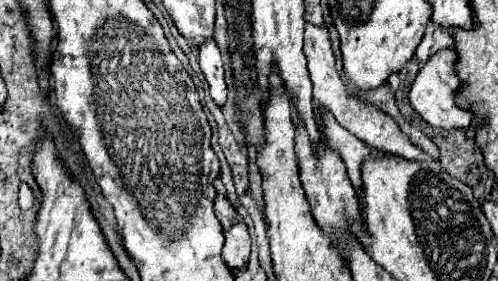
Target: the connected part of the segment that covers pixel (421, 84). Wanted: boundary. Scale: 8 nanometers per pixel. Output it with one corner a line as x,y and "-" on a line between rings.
452,48
438,50
436,54
432,54
430,60
420,68
418,76
414,78
408,96
410,106
420,114
420,118
436,128
468,128
472,122
472,112
458,108
454,102
454,94
460,84
454,72
454,62
456,62
456,52

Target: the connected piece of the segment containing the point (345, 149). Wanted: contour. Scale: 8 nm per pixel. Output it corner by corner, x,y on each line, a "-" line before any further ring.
318,106
320,114
322,114
322,126
324,126
324,136
326,136
326,146
334,152
340,154
346,170
348,170
348,178
352,182
352,186
356,188
356,192
360,194
360,166
364,162
368,162
368,158
384,158
386,154
382,150
376,150
372,146
368,146
366,142
358,140
354,134
350,134
348,130
344,130
330,114
330,110
326,106

